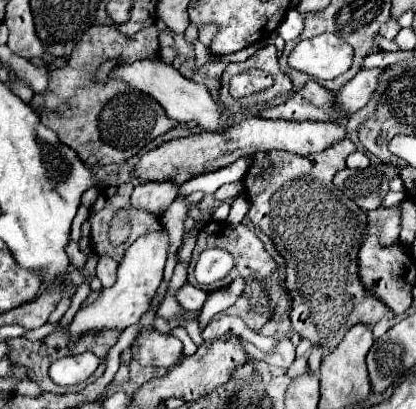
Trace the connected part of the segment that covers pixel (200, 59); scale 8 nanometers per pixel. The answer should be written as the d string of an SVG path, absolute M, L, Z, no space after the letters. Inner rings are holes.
M199 40L195 42L194 47L197 68L200 68L204 64L209 64L211 62L218 61L218 59L216 57L213 57L207 50L207 47L204 44L202 44Z

